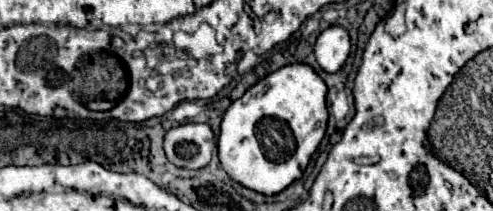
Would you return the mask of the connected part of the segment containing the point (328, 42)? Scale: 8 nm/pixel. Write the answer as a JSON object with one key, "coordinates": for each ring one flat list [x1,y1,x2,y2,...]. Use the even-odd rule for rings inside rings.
{"coordinates":[[342,26,326,28,314,46,316,60,324,72,338,72,350,56,350,36]]}

